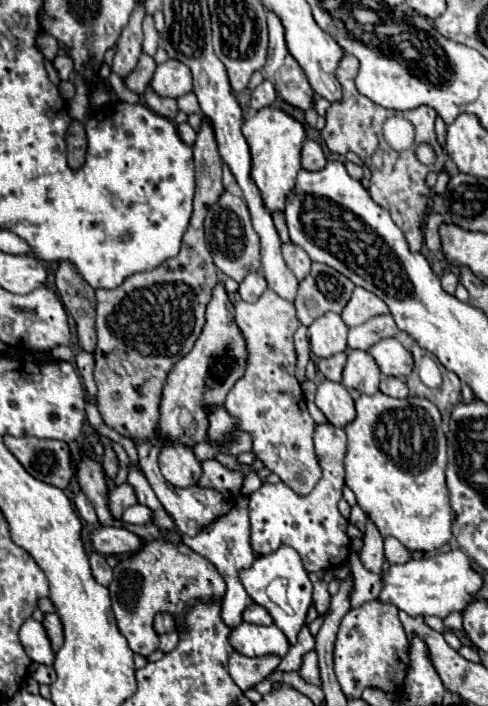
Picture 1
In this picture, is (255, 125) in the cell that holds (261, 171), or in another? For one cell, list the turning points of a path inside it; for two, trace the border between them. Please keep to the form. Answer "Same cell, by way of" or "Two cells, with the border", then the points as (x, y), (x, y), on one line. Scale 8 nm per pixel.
Same cell, by way of (260, 170), (274, 142)

